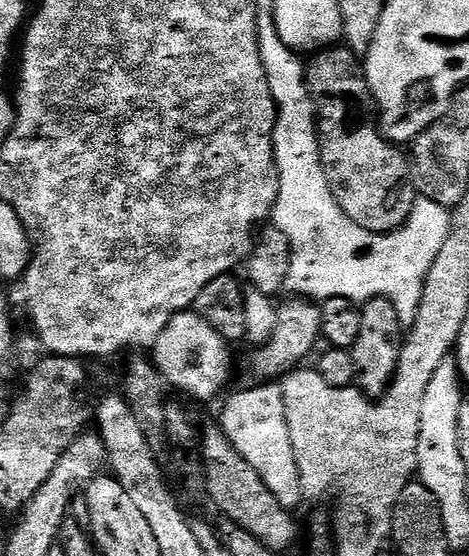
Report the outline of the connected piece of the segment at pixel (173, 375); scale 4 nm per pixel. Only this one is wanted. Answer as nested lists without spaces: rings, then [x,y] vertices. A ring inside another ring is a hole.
[[[187,309],[177,311],[172,321],[164,325],[164,333],[153,345],[152,360],[171,388],[174,386],[194,399],[214,399],[230,383],[230,347],[228,340],[204,317]]]

